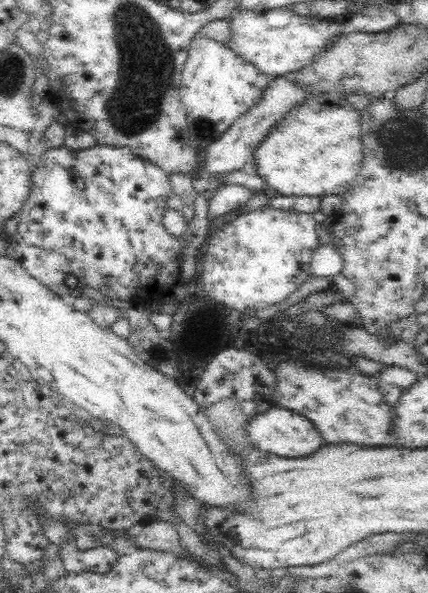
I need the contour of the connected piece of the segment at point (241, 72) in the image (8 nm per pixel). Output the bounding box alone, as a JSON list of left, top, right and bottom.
[177,32,270,151]

